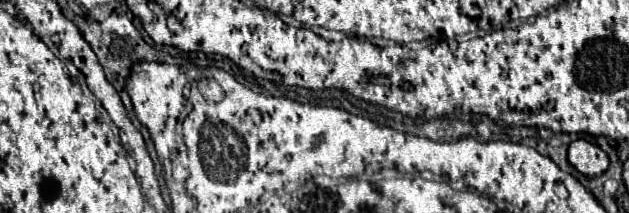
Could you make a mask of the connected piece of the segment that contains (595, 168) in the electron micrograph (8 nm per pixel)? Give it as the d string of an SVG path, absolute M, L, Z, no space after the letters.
M576 139L574 143L570 143L568 161L586 177L598 177L610 165L608 155L598 145L586 139Z

